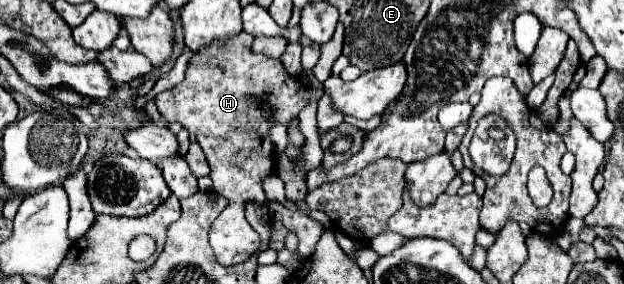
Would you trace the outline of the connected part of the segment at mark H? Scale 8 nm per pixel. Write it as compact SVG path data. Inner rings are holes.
M238 33L226 41L214 39L190 57L184 81L156 97L158 111L166 121L178 121L184 129L188 129L188 133L196 135L196 141L202 145L210 163L214 191L230 201L210 227L210 245L222 265L246 261L260 245L256 231L245 218L246 201L266 203L270 215L280 219L298 235L298 253L304 259L314 253L314 247L324 231L324 227L308 215L294 215L282 205L270 203L262 191L262 179L274 165L274 145L268 133L270 123L264 115L268 113L274 121L288 125L306 105L308 91L300 77L292 77L284 71L278 59L252 53L252 41L254 37L246 33ZM262 109L266 109L266 113Z

